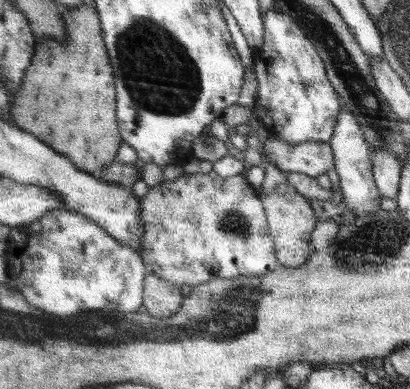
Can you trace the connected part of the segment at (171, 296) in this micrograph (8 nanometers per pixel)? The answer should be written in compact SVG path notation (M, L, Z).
M153 273L146 276L145 311L154 316L168 318L180 309L183 298L181 289L174 283Z

